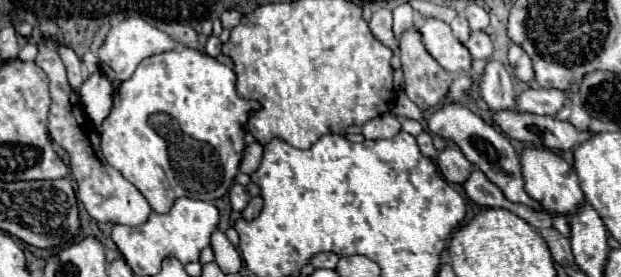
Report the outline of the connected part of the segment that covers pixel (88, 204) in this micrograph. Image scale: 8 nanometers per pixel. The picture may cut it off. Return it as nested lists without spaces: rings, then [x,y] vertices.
[[[38,45],[36,65],[42,67],[50,79],[52,103],[50,103],[50,115],[48,115],[48,133],[50,133],[50,139],[58,143],[70,157],[69,167],[77,183],[78,200],[86,207],[90,217],[94,217],[100,223],[142,225],[152,213],[152,209],[148,201],[142,197],[142,193],[130,181],[126,181],[120,171],[112,169],[112,165],[104,161],[100,149],[96,149],[100,147],[100,133],[88,121],[80,95],[70,87],[66,79],[66,67],[58,57],[56,49],[48,45]]]

